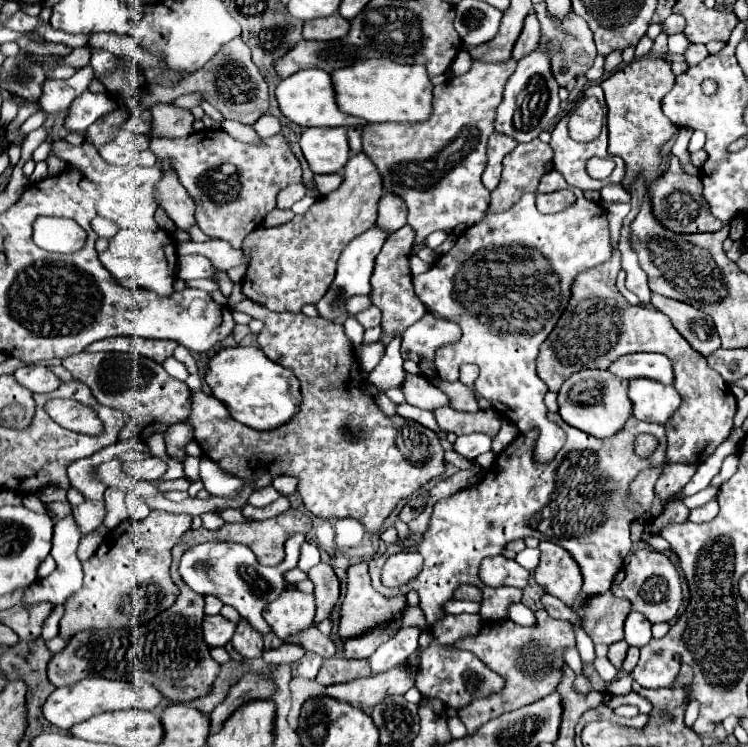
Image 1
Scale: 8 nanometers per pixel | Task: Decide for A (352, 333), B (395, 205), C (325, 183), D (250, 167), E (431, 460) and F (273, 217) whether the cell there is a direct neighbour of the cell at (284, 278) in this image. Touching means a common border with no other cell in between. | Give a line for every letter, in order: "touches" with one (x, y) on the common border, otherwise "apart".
A: apart
B: touches (377, 207)
C: touches (337, 187)
D: touches (248, 234)
E: touches (269, 308)
F: touches (279, 224)

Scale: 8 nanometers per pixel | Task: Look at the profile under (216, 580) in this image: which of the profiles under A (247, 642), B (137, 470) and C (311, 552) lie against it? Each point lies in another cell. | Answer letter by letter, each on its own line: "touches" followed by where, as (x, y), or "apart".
A: touches (251, 627)
B: apart
C: touches (299, 552)

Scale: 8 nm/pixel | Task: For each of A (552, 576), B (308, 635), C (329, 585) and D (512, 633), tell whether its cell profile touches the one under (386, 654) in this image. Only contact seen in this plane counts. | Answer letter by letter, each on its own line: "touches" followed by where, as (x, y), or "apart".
A: apart
B: apart
C: apart
D: apart

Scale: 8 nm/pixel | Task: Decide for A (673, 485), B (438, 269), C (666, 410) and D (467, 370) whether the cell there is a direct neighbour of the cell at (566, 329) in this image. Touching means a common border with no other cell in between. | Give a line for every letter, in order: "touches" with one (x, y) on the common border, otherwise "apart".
A: touches (663, 471)
B: touches (568, 300)
C: touches (679, 403)
D: apart

